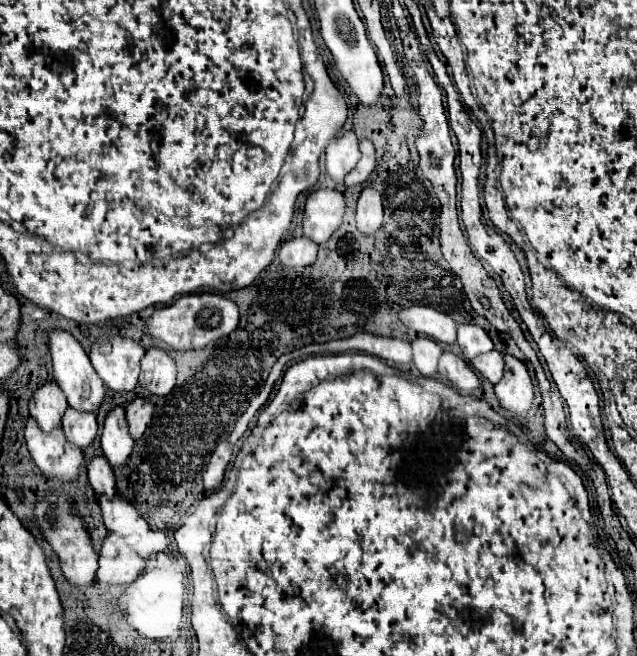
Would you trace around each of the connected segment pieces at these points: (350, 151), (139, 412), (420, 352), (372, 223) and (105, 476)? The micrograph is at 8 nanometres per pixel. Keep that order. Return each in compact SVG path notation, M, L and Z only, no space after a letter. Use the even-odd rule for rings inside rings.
M346 132L340 138L332 140L326 148L326 172L336 186L340 186L346 174L356 166L360 160L358 140L354 132Z
M140 396L126 406L126 420L128 420L130 436L132 436L134 440L138 440L138 438L144 434L146 426L148 426L150 420L152 420L152 414L154 414L152 402L146 400L146 398L140 398Z
M416 338L412 342L412 350L414 350L414 364L420 370L420 374L426 378L436 378L438 376L438 360L444 350L430 338Z
M374 188L362 190L356 206L356 224L358 224L358 230L366 236L372 236L382 228L384 208L382 208L382 198Z
M104 456L92 458L92 462L88 464L88 480L90 480L96 494L104 494L106 498L114 498L114 494L116 494L114 472Z

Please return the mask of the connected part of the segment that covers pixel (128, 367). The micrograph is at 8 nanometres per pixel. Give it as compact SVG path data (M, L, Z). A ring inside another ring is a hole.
M112 336L94 346L90 352L90 362L98 376L112 392L134 392L140 376L140 360L144 348L128 338Z

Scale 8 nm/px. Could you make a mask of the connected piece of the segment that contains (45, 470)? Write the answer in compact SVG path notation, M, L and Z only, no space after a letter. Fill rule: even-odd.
M30 418L26 424L26 444L34 464L48 480L58 480L62 484L76 482L84 456L76 446L66 442L62 430L44 434Z

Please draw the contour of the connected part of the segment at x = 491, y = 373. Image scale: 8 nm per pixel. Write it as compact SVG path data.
M496 350L482 354L472 360L474 370L478 370L484 378L488 378L492 384L500 382L500 376L504 376L504 356Z

